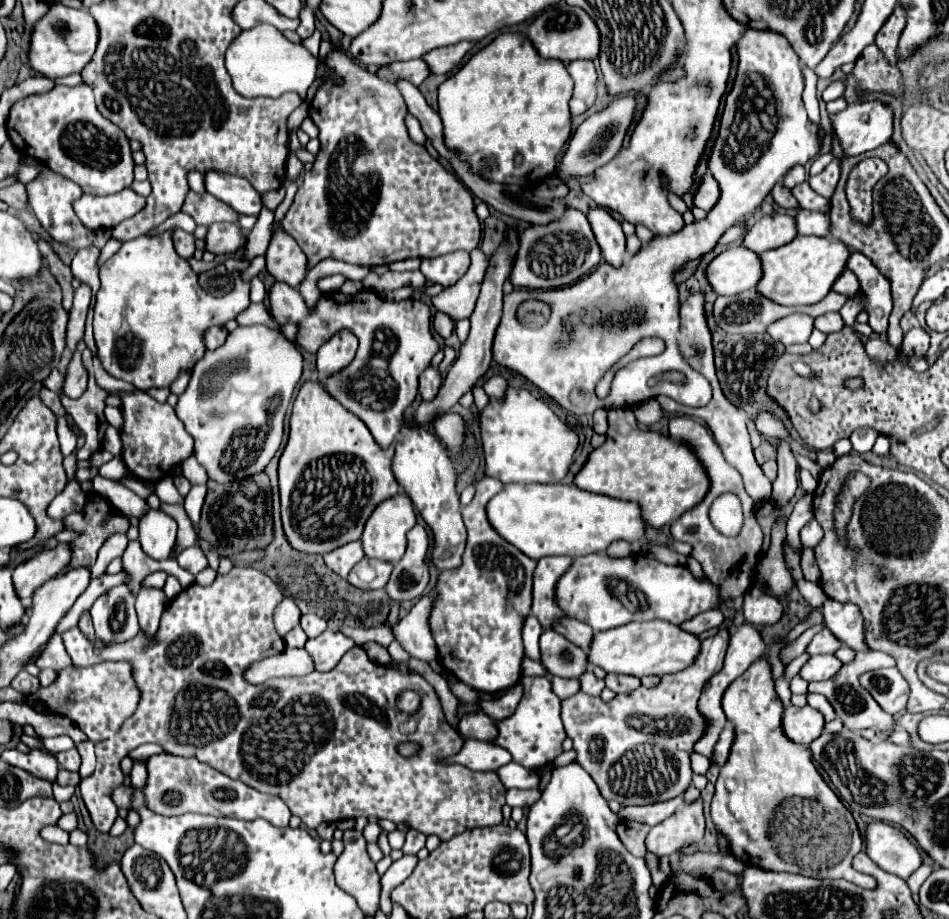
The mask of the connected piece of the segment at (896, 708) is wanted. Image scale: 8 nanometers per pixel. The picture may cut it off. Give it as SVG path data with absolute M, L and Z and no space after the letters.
M898 668L862 674L860 684L872 694L872 698L880 704L884 712L894 716L906 708L910 688Z

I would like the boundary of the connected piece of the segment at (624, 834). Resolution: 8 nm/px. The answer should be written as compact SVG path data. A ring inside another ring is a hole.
M622 820L622 822L618 824L618 830L616 830L616 832L618 832L622 844L624 844L634 856L644 856L644 854L646 854L644 840L646 840L648 830L650 830L650 828L648 828L646 824Z

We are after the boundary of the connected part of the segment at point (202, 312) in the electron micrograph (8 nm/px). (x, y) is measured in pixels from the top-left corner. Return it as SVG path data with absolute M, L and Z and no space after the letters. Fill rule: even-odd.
M166 230L158 236L140 236L136 240L124 242L122 248L100 268L102 286L94 304L94 340L98 348L96 356L102 368L110 376L124 380L142 392L148 388L168 388L180 372L190 372L204 356L204 332L210 326L224 326L228 320L236 318L242 310L248 308L250 284L240 280L240 272L232 273L234 290L216 298L200 288L196 272L190 268L188 260L176 254L172 244L172 230Z

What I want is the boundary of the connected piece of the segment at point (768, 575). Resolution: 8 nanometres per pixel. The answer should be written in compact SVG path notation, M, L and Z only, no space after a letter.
M784 520L776 522L772 530L772 546L760 558L760 564L758 564L758 576L762 578L762 582L766 582L772 588L774 596L786 594L792 588L792 576L786 570L784 560L782 560L782 544L786 536L784 526L786 526Z

